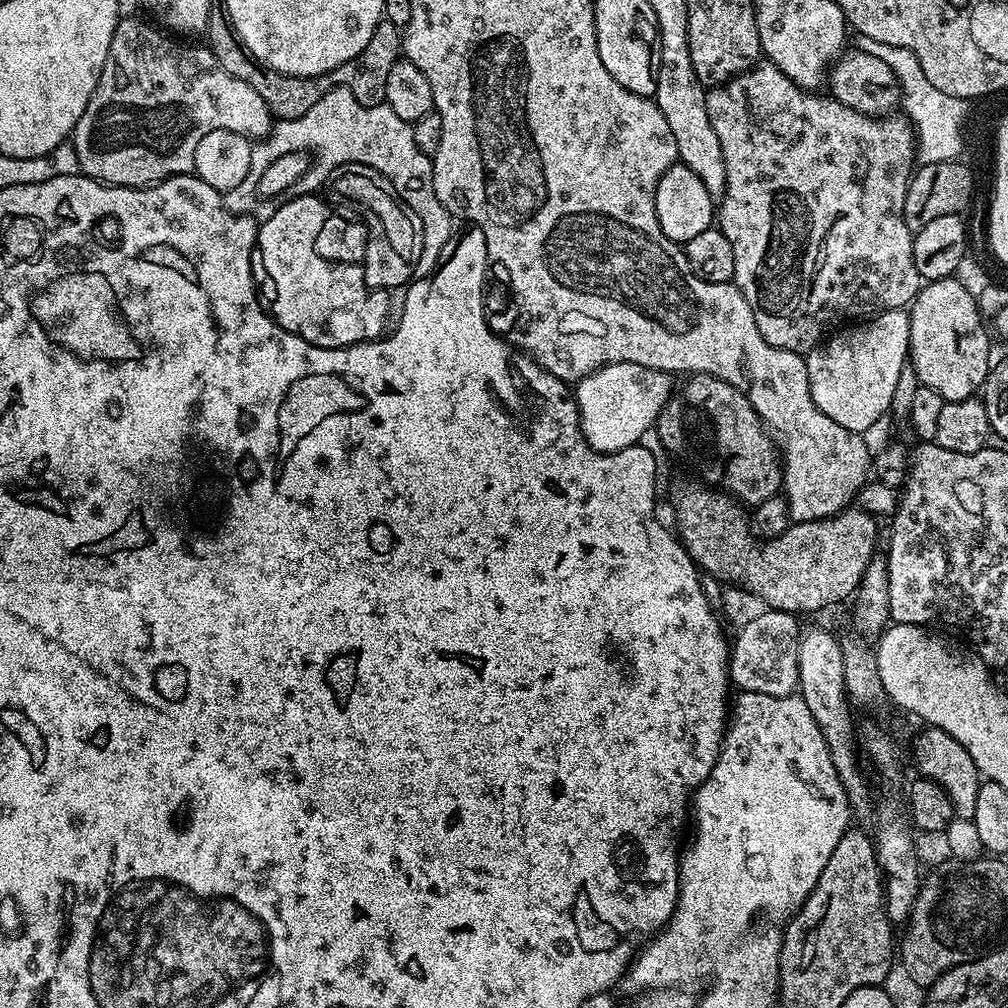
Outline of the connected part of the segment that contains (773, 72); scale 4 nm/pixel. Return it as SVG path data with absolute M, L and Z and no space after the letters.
M760 62L755 68L713 87L706 98L706 114L710 114L710 126L714 126L714 134L718 134L722 162L726 164L726 186L724 195L718 200L718 227L726 234L726 238L730 238L730 246L734 246L734 283L746 302L750 302L750 310L754 310L754 322L758 322L762 338L766 338L770 346L801 354L811 352L825 339L829 330L845 322L879 316L881 312L895 308L907 309L922 287L922 277L918 274L918 266L914 266L912 253L914 232L904 221L906 190L914 175L914 161L918 156L911 120L904 114L867 116L858 110L850 110L850 106L842 106L842 102L832 99L831 95L820 94L819 91L800 88L790 82L790 78L786 78L778 66Z

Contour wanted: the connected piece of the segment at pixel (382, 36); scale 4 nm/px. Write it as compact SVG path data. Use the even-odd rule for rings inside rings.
M383 19L380 25L370 34L370 42L366 42L366 50L358 54L350 62L338 66L321 76L287 76L273 68L266 68L263 64L256 63L248 54L248 49L241 44L236 33L231 27L209 27L206 33L207 47L216 55L216 60L222 66L222 70L229 72L234 78L246 82L246 86L252 87L258 93L258 98L266 102L268 111L277 121L302 118L322 94L326 94L335 88L349 88L354 98L362 106L378 106L384 103L386 98L386 78L390 75L390 69L394 62L402 56L402 32L394 26L394 22Z

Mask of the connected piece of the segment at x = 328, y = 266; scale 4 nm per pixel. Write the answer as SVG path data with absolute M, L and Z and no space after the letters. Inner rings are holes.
M296 194L293 197L293 200L277 206L274 214L270 214L270 218L258 228L258 260L264 263L264 272L272 279L272 288L276 291L272 308L270 304L271 315L288 332L298 334L319 348L349 348L352 344L366 344L369 340L381 339L389 327L388 308L384 305L388 300L387 294L368 289L363 270L352 264L356 262L340 262L333 267L330 261L322 258L322 254L318 254L318 230L322 230L330 208L316 194Z

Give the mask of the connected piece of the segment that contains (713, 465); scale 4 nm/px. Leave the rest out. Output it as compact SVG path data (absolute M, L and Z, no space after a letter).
M692 374L687 377L688 380L684 385L677 387L674 394L668 400L668 404L660 412L659 418L656 419L654 427L658 432L658 437L661 438L660 448L663 451L668 451L672 456L684 456L687 452L696 452L696 468L699 479L703 483L709 486L715 486L733 496L740 501L744 506L755 506L766 502L768 496L777 495L781 491L782 481L784 479L784 470L782 467L782 457L776 447L776 441L770 435L767 428L765 428L763 422L760 420L760 415L754 410L754 406L750 406L750 402L744 396L743 392L740 392L734 386L730 386L725 380L720 380L717 376L705 376L703 374Z

